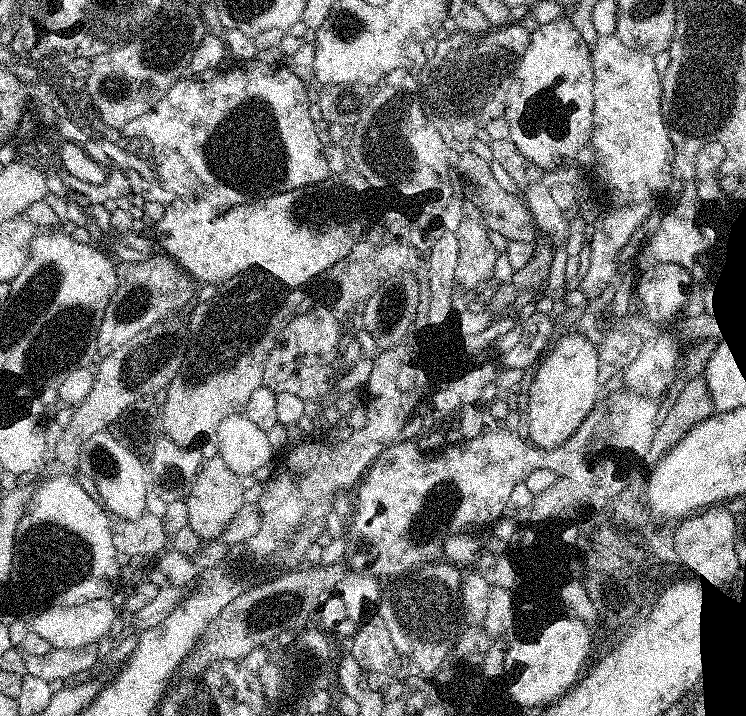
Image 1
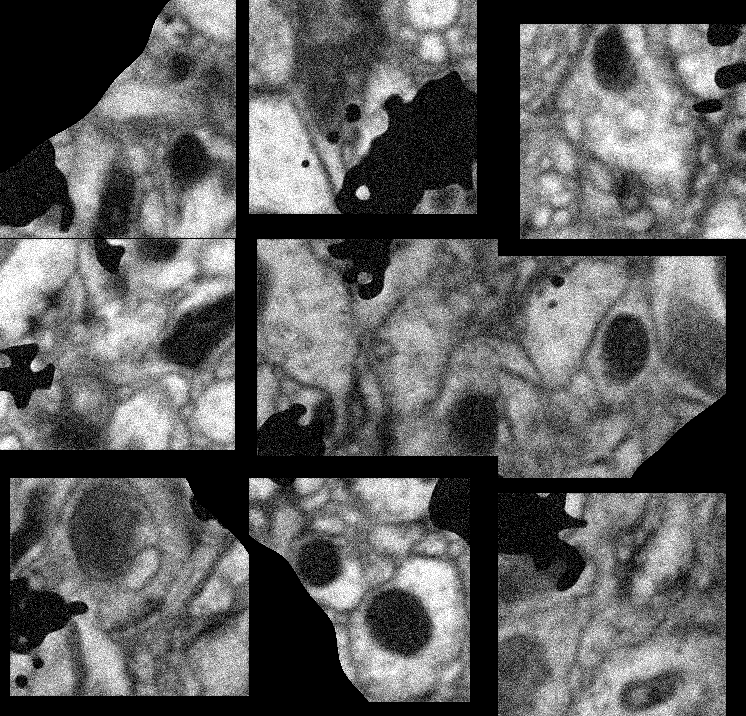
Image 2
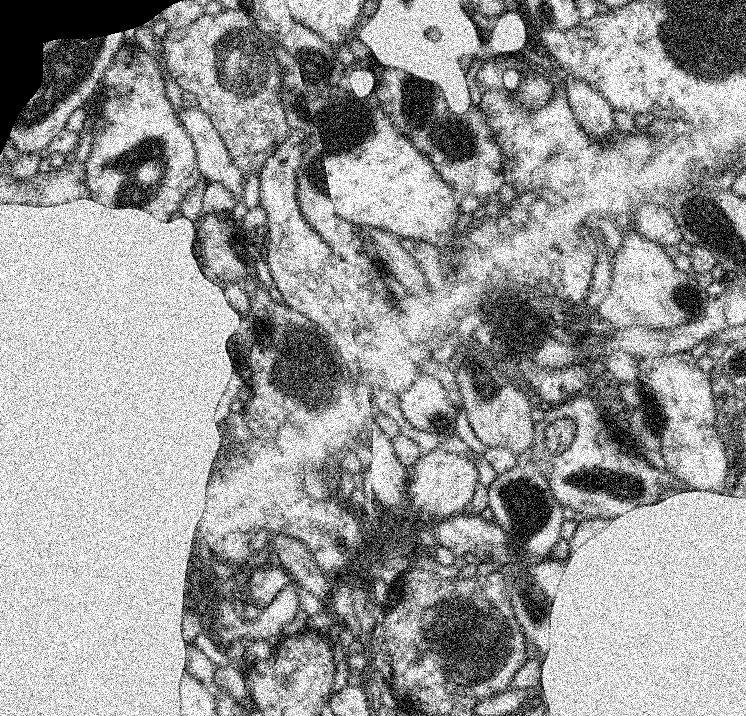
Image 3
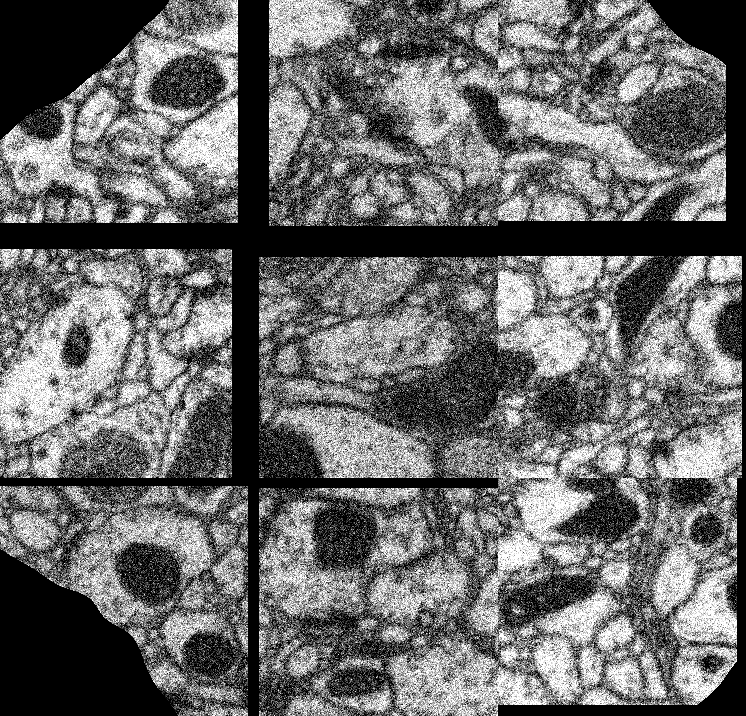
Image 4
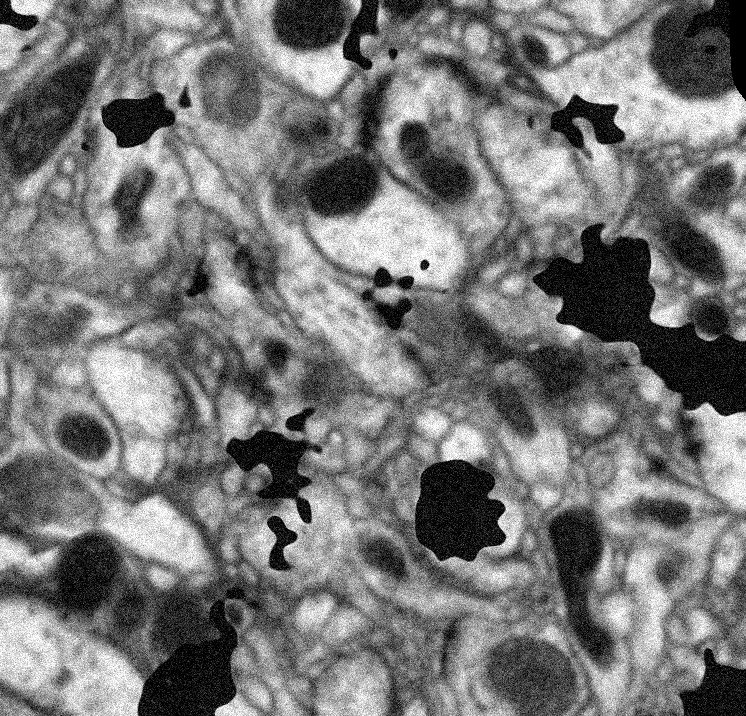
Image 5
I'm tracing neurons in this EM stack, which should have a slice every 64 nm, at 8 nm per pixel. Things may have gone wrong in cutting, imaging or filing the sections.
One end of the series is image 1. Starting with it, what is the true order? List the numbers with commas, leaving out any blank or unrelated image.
1, 4, 2, 5, 3

